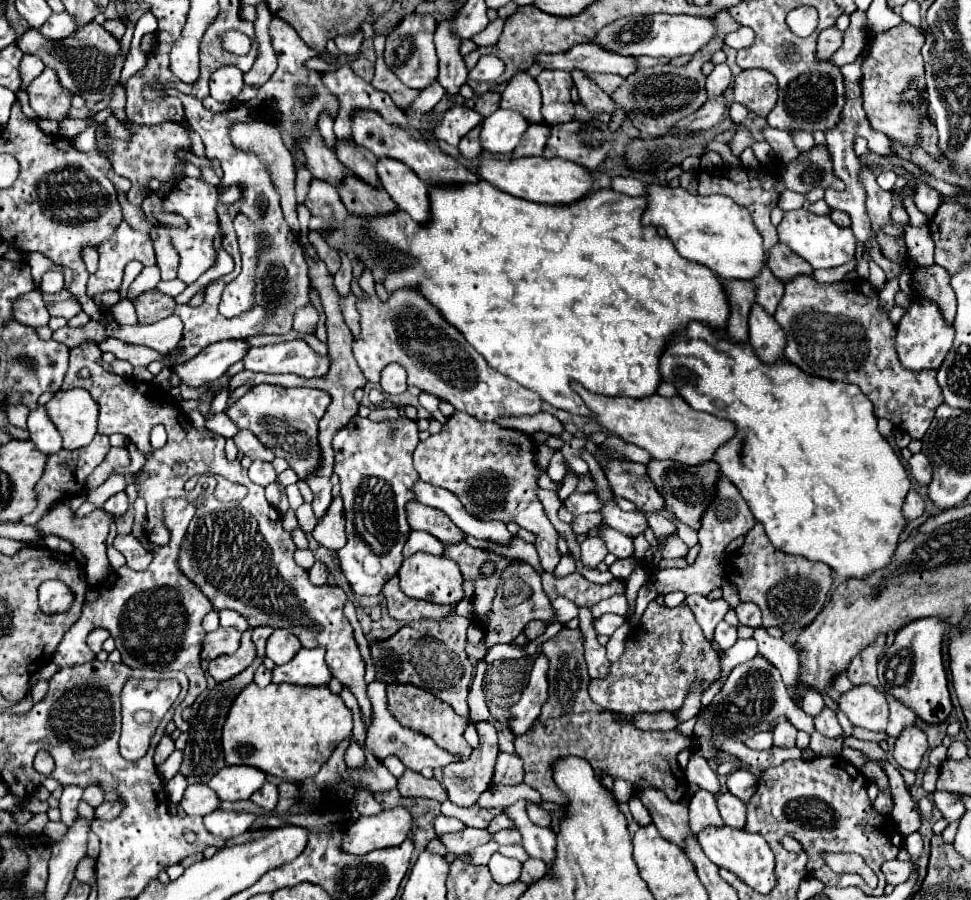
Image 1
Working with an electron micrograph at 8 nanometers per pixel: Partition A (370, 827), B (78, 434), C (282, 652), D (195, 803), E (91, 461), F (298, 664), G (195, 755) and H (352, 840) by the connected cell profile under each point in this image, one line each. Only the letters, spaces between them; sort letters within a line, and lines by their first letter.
A H
B
C
D
E
F
G

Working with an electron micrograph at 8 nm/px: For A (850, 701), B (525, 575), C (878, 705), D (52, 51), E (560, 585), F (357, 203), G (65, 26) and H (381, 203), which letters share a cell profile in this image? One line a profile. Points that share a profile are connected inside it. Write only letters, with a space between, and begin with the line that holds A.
A C
B
D
E
F H
G

